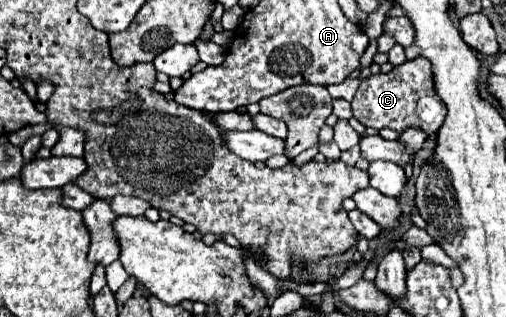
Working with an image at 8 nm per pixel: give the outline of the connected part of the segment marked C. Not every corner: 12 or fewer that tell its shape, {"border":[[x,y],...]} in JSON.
{"border":[[431,61],[365,77],[351,101],[373,129],[433,135],[447,113]]}

